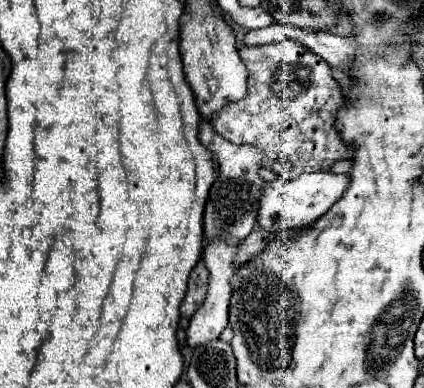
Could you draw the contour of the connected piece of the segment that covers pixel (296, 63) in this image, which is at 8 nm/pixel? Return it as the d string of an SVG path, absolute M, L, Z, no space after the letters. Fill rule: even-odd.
M278 42L270 46L240 46L238 54L248 68L248 92L246 98L228 104L220 110L220 114L212 116L210 124L220 136L234 144L258 146L264 154L262 164L286 178L294 178L304 172L328 170L332 162L350 158L352 148L342 144L338 132L334 132L334 116L344 104L342 90L330 76L330 66L320 56L294 42Z

